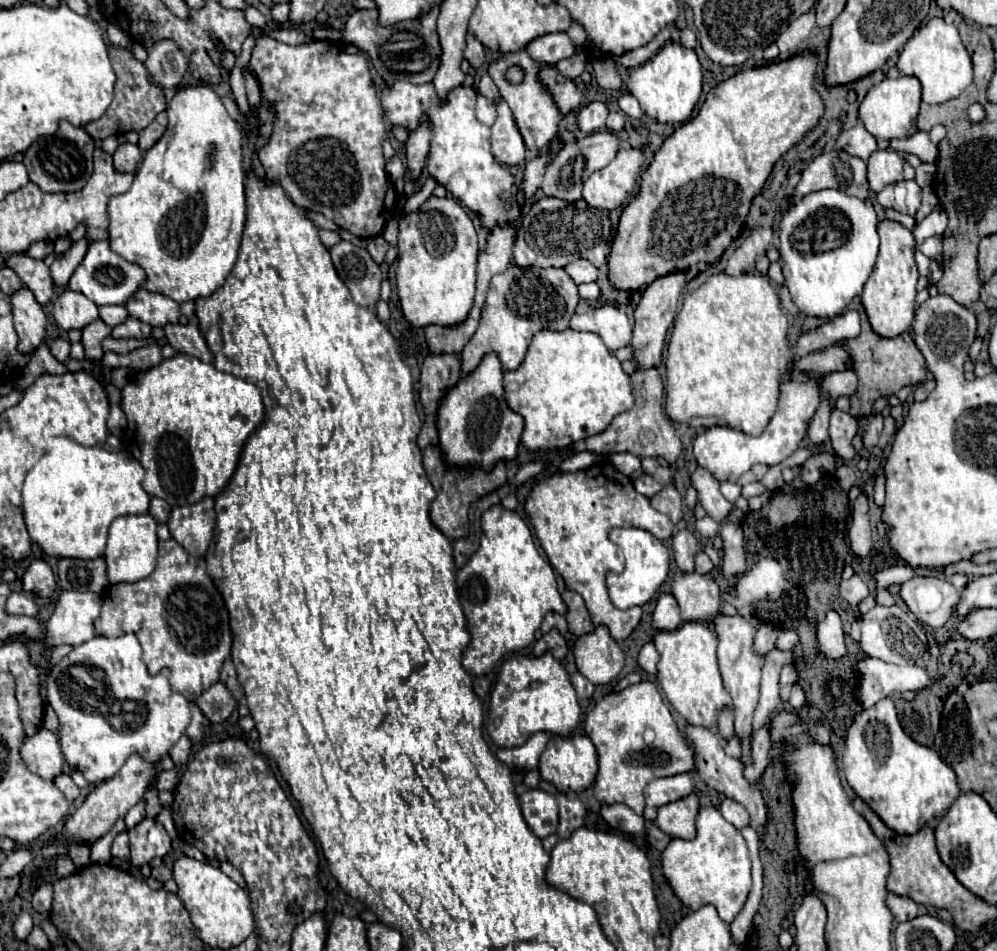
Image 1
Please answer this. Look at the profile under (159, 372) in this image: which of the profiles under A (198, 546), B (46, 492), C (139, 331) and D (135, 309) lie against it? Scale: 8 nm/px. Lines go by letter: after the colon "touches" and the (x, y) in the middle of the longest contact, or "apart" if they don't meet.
A: touches (192, 503)
B: touches (143, 477)
C: apart
D: apart

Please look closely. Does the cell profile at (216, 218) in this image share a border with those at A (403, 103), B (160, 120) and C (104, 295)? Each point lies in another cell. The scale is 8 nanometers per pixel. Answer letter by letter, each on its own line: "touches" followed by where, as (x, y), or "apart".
A: apart
B: touches (161, 135)
C: touches (129, 261)

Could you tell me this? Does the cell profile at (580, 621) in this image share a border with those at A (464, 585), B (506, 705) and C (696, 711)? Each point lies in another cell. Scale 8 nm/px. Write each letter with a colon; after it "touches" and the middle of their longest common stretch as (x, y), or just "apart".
A: touches (564, 602)
B: apart
C: apart

